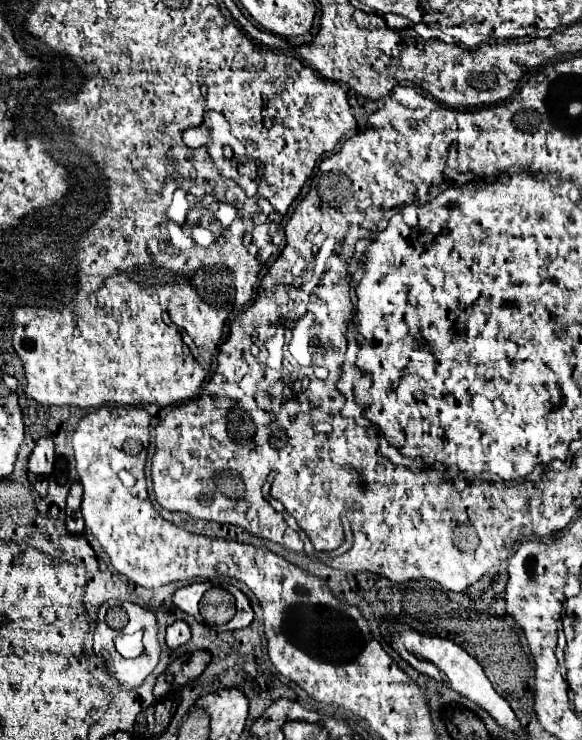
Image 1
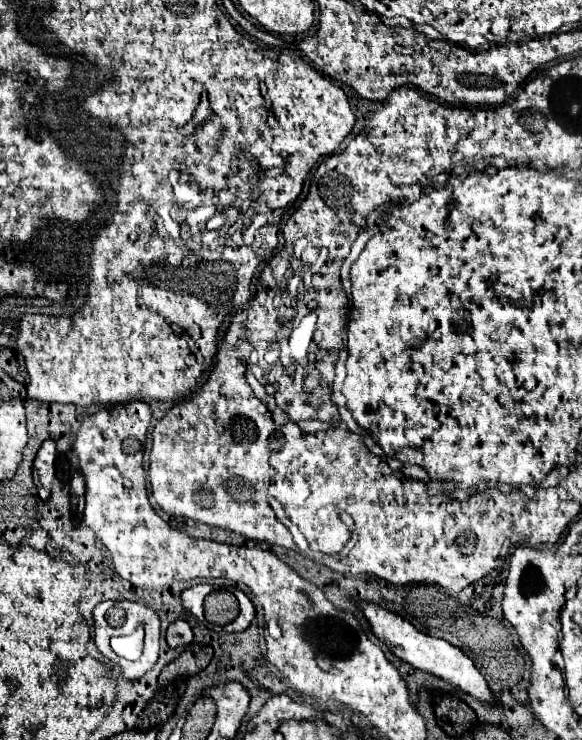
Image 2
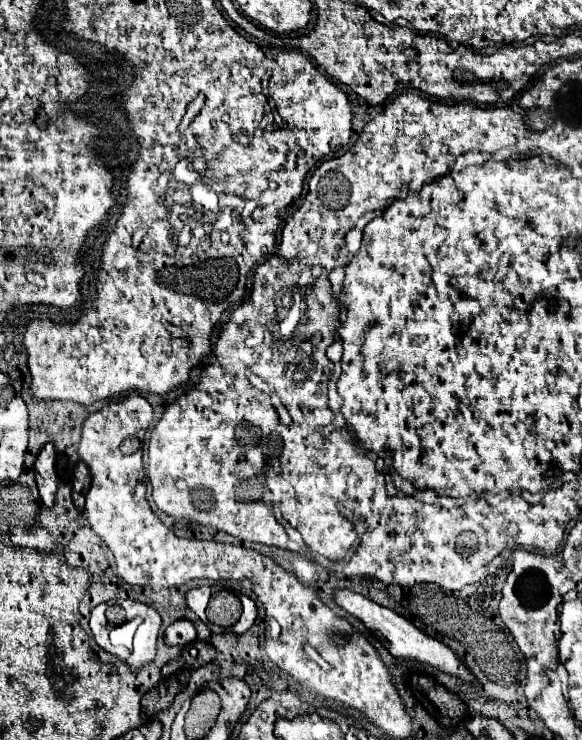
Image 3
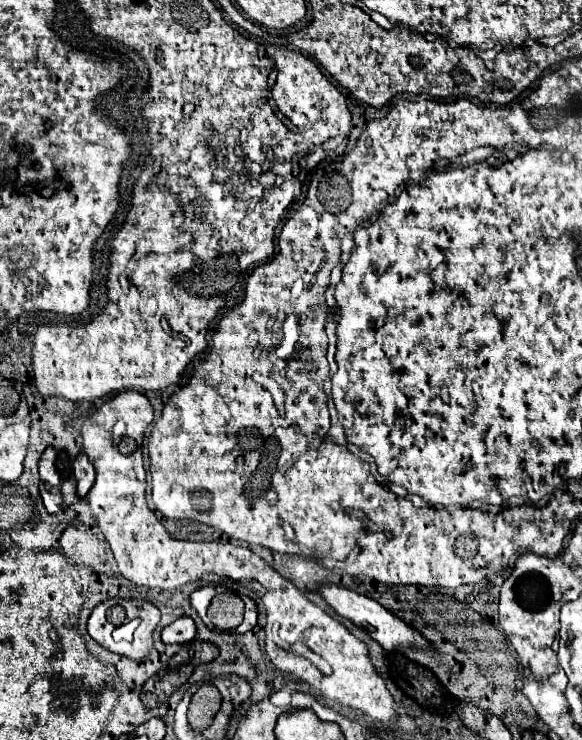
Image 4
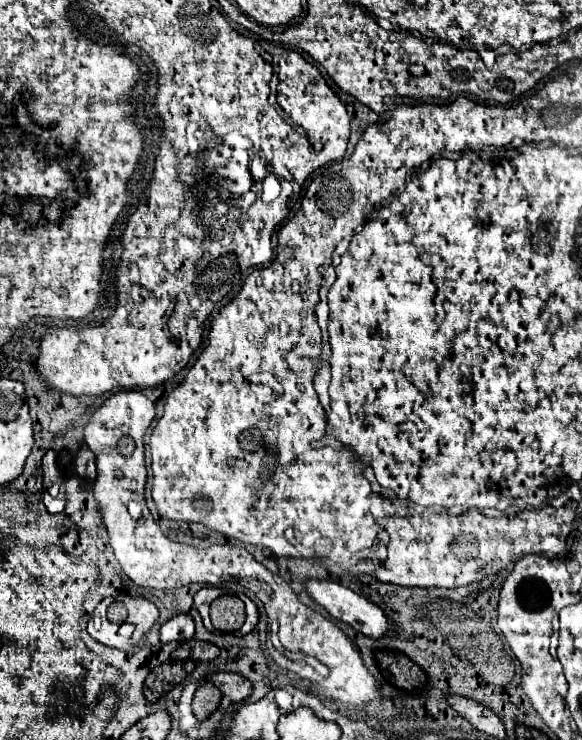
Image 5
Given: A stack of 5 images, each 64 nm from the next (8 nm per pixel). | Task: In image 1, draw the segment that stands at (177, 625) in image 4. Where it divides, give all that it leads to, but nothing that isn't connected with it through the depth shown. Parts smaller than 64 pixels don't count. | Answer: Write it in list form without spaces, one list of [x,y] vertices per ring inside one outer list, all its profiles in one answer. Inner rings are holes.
[[[176,620],[174,624],[170,624],[166,628],[166,644],[170,650],[176,650],[180,648],[182,644],[186,644],[190,640],[190,628],[186,622],[182,620]]]

